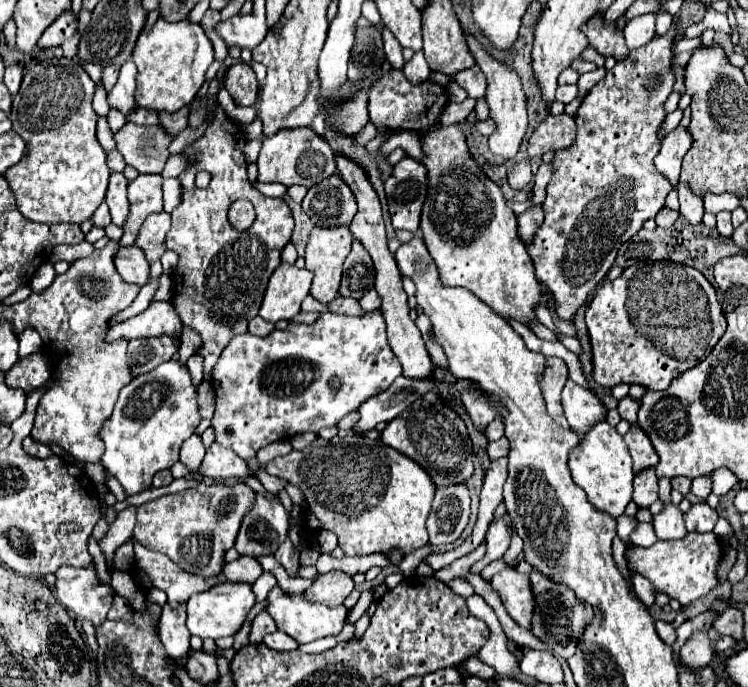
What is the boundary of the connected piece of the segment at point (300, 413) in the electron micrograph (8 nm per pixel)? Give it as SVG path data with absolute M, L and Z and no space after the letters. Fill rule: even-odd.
M376 310L376 312L368 312L364 314L362 318L354 318L354 316L342 316L342 314L332 314L332 312L324 312L320 316L320 320L312 326L308 324L294 324L290 322L284 330L272 330L268 336L254 336L254 334L240 334L236 338L232 338L232 342L224 348L218 364L212 368L212 386L214 386L214 394L216 394L216 412L214 412L214 418L212 418L212 428L216 430L216 442L220 442L222 446L228 446L232 448L240 458L248 460L252 456L256 456L256 452L264 446L268 446L270 442L276 442L276 440L282 440L282 438L292 438L294 434L298 432L314 432L318 434L320 428L326 428L326 426L336 426L348 412L356 410L366 398L370 396L376 396L380 392L384 392L396 376L400 376L402 370L400 370L400 362L398 358L392 354L390 346L388 346L388 340L386 340L386 330L384 330L384 318L382 318L382 312ZM330 378L340 378L342 380L342 388L340 390L332 390L328 386L328 380Z

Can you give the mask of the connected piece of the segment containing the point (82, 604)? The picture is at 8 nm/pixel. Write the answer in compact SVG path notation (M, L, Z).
M94 564L88 568L68 568L62 566L56 572L56 594L58 600L78 614L80 618L92 620L92 624L100 624L106 620L108 608L112 606L114 590L112 586L104 586L98 582L94 572Z

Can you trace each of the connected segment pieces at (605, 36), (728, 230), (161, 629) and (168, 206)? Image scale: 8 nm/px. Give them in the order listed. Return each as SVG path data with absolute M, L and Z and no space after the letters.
M596 14L594 18L590 18L582 26L582 32L588 38L588 46L592 46L604 58L614 56L618 62L628 58L628 48L622 30L618 30L616 22L606 22L604 14Z
M720 212L716 214L716 230L722 234L722 236L730 236L732 234L732 224L730 224L730 212Z
M166 602L162 606L162 616L158 622L158 636L172 658L180 658L190 650L190 642L188 642L190 634L186 628L186 604L170 606Z
M176 178L164 180L164 210L170 214L182 200L182 184Z

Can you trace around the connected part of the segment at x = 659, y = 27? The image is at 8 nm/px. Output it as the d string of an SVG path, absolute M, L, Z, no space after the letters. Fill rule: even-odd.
M660 12L656 18L656 34L661 36L665 34L672 25L673 17L668 12Z

